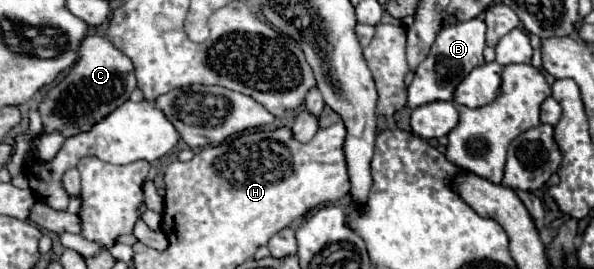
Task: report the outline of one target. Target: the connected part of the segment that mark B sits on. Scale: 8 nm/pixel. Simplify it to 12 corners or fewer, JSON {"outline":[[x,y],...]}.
{"outline":[[479,17],[443,29],[407,89],[407,107],[451,101],[483,59]]}

